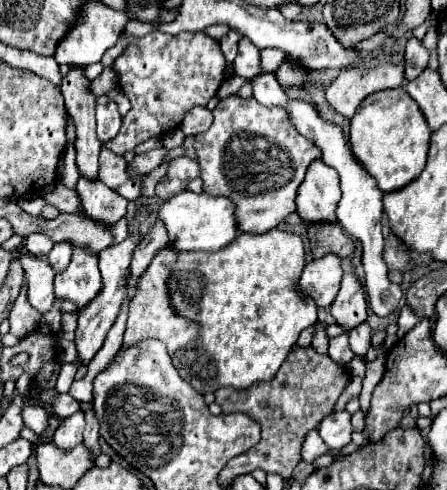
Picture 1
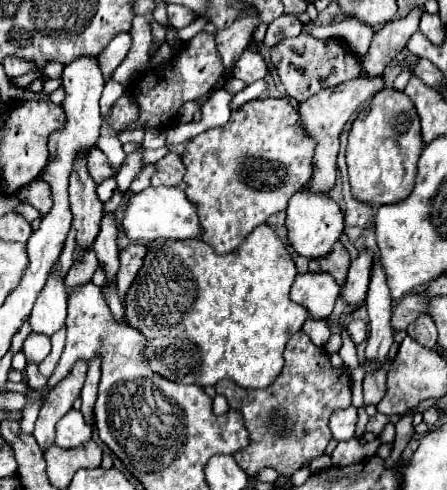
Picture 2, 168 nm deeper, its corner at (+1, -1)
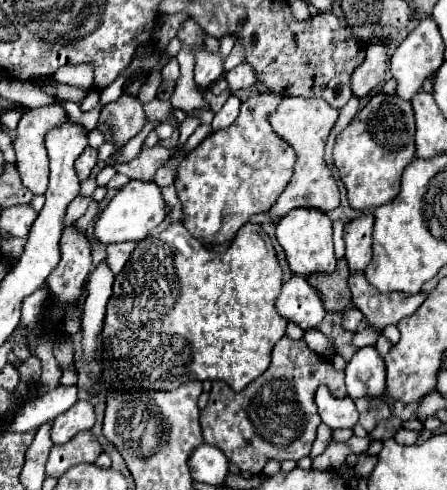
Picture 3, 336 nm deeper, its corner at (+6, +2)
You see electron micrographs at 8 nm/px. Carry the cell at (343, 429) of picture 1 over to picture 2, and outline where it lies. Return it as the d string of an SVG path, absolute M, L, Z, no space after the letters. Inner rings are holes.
M349 406L343 410L335 410L329 418L329 428L333 432L335 440L349 440L355 434L357 424L357 408Z

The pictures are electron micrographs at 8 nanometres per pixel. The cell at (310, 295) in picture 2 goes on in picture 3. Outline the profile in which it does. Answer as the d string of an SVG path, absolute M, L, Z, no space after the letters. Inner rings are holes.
M294 275L282 285L282 293L276 301L276 309L288 321L298 323L302 329L316 327L326 315L320 293L312 289L304 277L298 275Z

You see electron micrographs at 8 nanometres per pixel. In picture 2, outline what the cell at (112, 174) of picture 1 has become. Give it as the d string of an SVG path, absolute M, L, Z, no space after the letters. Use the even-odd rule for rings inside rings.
M93 148L93 150L89 152L87 170L89 170L91 178L93 178L97 184L101 184L103 180L107 180L107 178L113 176L113 172L111 172L111 168L109 168L109 162L107 162L107 156L105 156L99 148Z

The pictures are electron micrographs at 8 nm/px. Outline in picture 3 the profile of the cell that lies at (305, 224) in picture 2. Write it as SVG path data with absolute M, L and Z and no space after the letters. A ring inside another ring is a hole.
M292 209L276 227L276 239L286 251L292 273L308 275L316 271L332 273L336 269L332 221L318 209Z

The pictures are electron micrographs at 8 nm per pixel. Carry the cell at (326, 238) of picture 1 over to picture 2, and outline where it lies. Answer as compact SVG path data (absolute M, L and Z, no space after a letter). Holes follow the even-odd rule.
M337 242L333 246L333 250L331 250L329 256L317 258L317 260L311 260L309 262L309 272L329 272L335 278L335 282L339 286L343 286L345 284L345 278L347 278L349 264L351 264L349 252L343 248L341 242Z

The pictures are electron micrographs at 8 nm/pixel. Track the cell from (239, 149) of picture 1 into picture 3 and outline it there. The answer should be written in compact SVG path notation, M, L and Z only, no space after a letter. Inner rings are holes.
M258 93L240 105L238 119L210 133L186 159L176 177L178 199L184 209L184 225L192 237L218 245L228 243L252 215L268 211L294 175L296 151L270 127L270 115L282 101L280 93Z

